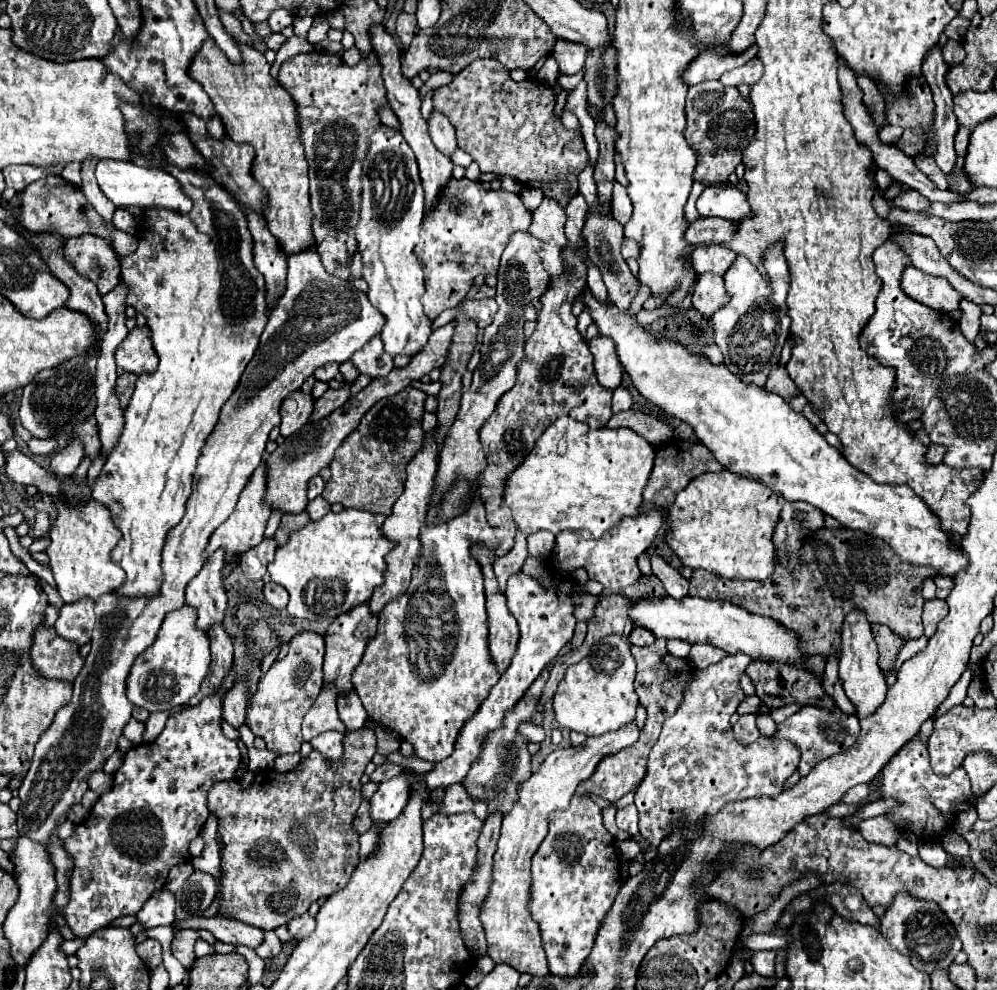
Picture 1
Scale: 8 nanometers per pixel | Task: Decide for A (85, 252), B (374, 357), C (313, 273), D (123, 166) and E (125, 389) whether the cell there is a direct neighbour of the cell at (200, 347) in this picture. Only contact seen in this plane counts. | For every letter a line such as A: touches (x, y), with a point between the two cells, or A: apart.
A: touches (120, 269)
B: apart
C: touches (194, 472)
D: touches (175, 179)
E: touches (132, 393)

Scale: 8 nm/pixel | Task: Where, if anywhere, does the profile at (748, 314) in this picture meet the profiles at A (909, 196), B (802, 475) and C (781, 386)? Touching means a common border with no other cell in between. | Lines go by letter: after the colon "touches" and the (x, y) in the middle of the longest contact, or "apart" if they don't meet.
A: apart
B: touches (741, 378)
C: touches (769, 373)

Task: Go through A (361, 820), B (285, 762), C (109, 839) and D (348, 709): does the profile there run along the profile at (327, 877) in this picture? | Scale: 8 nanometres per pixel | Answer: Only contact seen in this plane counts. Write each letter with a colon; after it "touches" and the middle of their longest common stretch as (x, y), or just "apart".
A: touches (355, 816)
B: touches (286, 771)
C: touches (211, 788)
D: touches (355, 729)

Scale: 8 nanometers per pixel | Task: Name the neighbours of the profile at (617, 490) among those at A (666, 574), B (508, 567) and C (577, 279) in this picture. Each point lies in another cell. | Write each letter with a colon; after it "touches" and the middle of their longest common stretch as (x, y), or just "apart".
A: apart
B: touches (522, 532)
C: touches (529, 454)

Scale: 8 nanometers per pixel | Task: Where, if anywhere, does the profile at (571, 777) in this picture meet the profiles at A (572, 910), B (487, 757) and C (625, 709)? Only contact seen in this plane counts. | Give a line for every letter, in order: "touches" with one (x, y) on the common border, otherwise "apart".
A: touches (531, 880)
B: touches (516, 794)
C: touches (611, 731)

